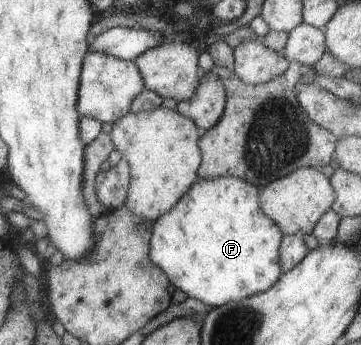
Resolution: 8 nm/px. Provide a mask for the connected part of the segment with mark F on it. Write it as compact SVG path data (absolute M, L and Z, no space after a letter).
M196 178L189 190L173 208L152 222L149 242L149 260L162 272L174 289L204 305L217 308L227 302L237 302L253 294L269 290L279 279L279 246L283 232L259 208L259 189L241 178Z

